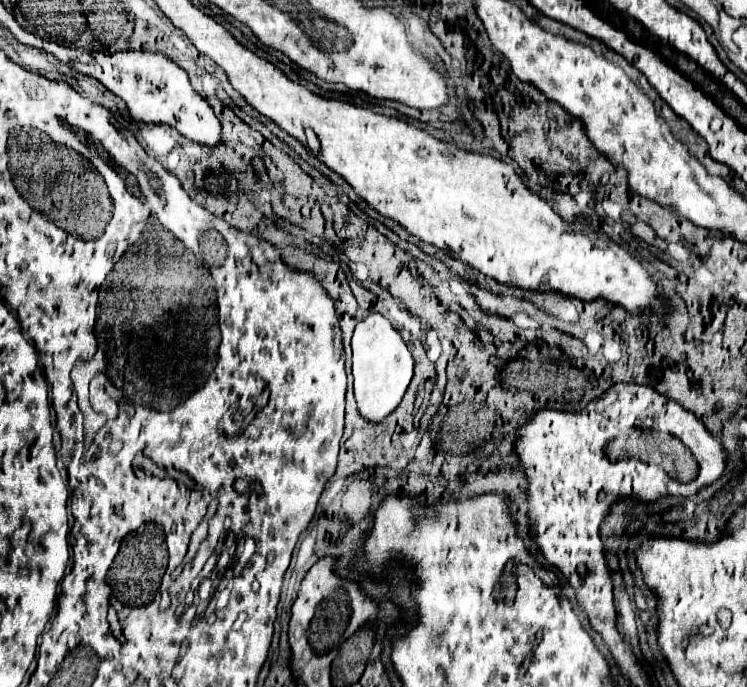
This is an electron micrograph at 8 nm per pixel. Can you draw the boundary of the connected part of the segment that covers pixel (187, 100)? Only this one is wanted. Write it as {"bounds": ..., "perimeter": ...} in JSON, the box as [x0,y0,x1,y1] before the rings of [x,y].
{"bounds":[73,49,221,147],"perimeter":[[[77,49],[77,51],[79,51],[79,55],[73,61],[81,63],[81,67],[83,67],[83,71],[87,75],[95,77],[109,91],[119,95],[127,103],[127,109],[129,109],[129,113],[131,113],[131,117],[135,121],[149,123],[149,125],[169,125],[169,127],[175,127],[187,139],[197,141],[197,143],[207,145],[207,147],[215,147],[221,141],[221,123],[215,117],[213,109],[191,87],[191,83],[187,79],[187,73],[173,59],[169,59],[165,53],[159,53],[159,51],[155,51],[155,53],[151,53],[151,51],[117,51],[113,55],[107,55],[103,51],[91,51],[91,49]]]}

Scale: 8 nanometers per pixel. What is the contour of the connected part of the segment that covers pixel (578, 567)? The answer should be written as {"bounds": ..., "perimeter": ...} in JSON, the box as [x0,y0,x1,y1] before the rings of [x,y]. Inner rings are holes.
{"bounds":[515,383,727,671],"perimeter":[[[617,383],[617,385],[613,385],[613,387],[607,389],[601,397],[593,399],[593,401],[591,401],[583,411],[579,411],[579,413],[565,413],[565,411],[553,411],[553,409],[545,409],[545,411],[535,413],[535,415],[531,417],[531,421],[529,421],[525,427],[521,427],[519,439],[517,439],[515,447],[517,447],[519,459],[521,459],[523,465],[525,465],[525,473],[527,473],[527,477],[529,477],[527,495],[529,495],[529,499],[531,499],[531,517],[533,517],[533,525],[535,525],[535,529],[537,529],[537,543],[541,545],[541,551],[543,551],[545,559],[547,559],[549,563],[557,565],[559,571],[569,579],[571,587],[577,591],[577,603],[585,609],[585,613],[587,613],[587,617],[589,617],[589,623],[591,623],[593,629],[605,639],[605,643],[607,643],[609,649],[611,649],[611,655],[613,655],[615,663],[617,663],[617,665],[621,667],[621,671],[623,671],[623,669],[625,669],[625,663],[629,663],[629,659],[635,659],[635,653],[633,653],[631,645],[625,643],[623,637],[619,635],[619,631],[617,631],[617,611],[615,611],[615,605],[613,605],[613,579],[611,579],[611,573],[609,573],[609,567],[607,567],[607,561],[605,561],[605,545],[603,545],[603,541],[601,541],[601,537],[599,537],[601,521],[603,521],[603,517],[611,511],[611,507],[613,507],[617,501],[621,501],[621,499],[633,499],[633,501],[641,501],[641,503],[655,503],[657,499],[669,497],[669,495],[673,495],[673,497],[689,497],[689,495],[695,495],[699,489],[711,485],[713,481],[717,481],[717,479],[727,471],[727,453],[725,453],[725,447],[723,447],[721,441],[717,441],[717,439],[707,431],[707,427],[705,427],[691,411],[683,409],[677,401],[673,401],[673,399],[669,399],[669,397],[665,397],[665,395],[659,395],[655,389],[651,389],[651,387],[647,387],[647,385],[629,385],[629,383]],[[613,437],[633,437],[633,443],[627,445],[627,447],[633,447],[631,451],[627,451],[627,457],[623,457],[623,459],[611,459],[611,457],[609,457],[607,445],[609,445],[609,441],[611,441]],[[683,449],[689,449],[689,451],[693,453],[693,459],[699,463],[699,473],[697,473],[697,477],[695,477],[691,483],[687,483],[687,477],[685,477]]]}

